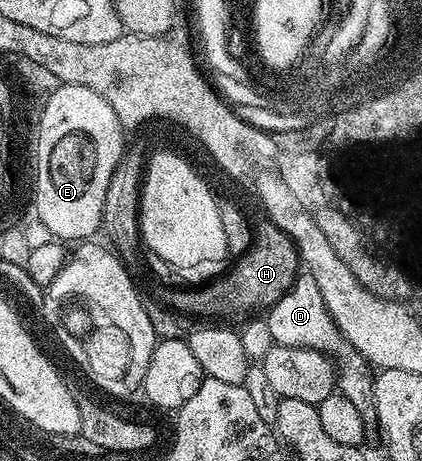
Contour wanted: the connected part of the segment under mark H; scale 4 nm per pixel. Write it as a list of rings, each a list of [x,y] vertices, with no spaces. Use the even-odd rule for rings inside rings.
[[[262,219],[256,225],[253,241],[245,254],[235,260],[234,266],[225,273],[203,281],[193,287],[170,287],[165,304],[186,319],[203,317],[206,323],[242,323],[261,311],[269,310],[293,287],[300,272],[300,258],[294,241],[283,229],[276,227],[269,219]]]

